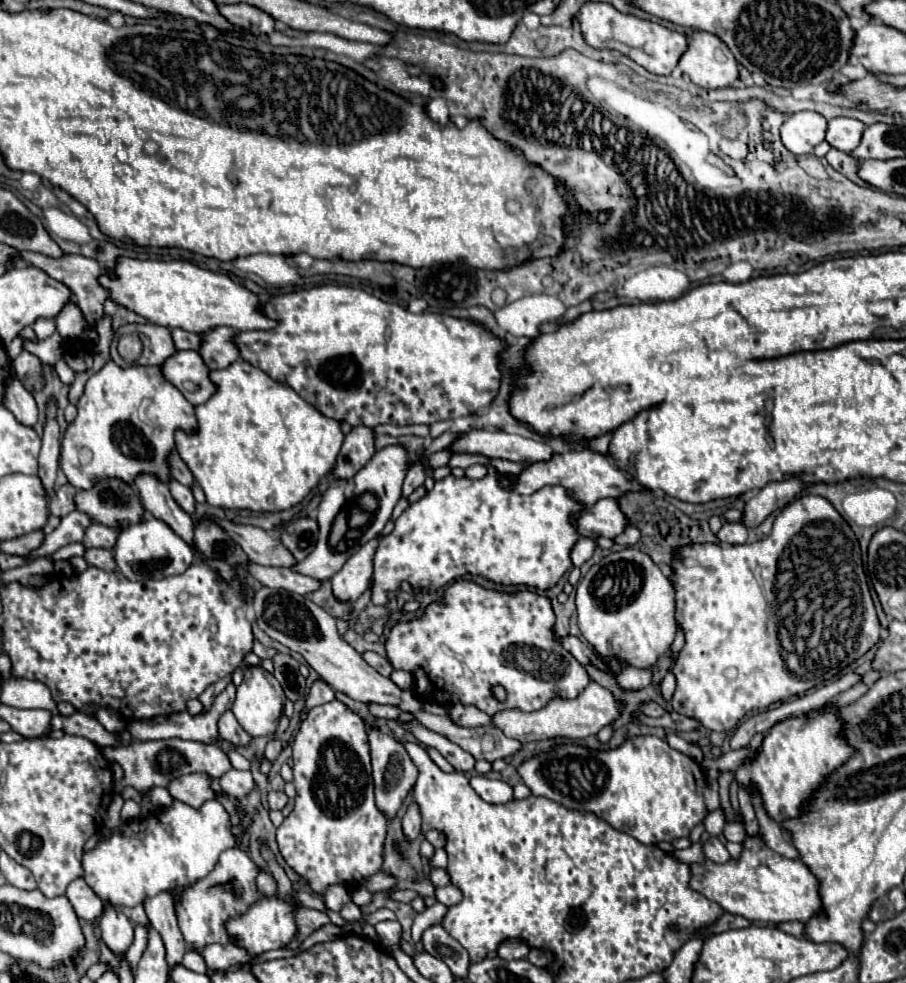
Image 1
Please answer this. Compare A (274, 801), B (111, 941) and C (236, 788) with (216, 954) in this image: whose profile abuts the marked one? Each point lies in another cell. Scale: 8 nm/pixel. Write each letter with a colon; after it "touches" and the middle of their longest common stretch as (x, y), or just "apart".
A: apart
B: apart
C: apart

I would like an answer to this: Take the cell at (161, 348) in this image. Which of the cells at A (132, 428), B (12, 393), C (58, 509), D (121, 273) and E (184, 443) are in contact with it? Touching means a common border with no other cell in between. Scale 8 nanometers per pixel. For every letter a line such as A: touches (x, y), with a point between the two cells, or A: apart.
A: touches (147, 365)
B: apart
C: apart
D: touches (158, 325)
E: apart

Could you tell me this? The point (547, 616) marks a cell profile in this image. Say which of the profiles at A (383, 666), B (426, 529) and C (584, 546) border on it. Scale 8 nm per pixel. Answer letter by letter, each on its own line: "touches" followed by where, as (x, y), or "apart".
A: touches (389, 662)
B: touches (452, 581)
C: apart

